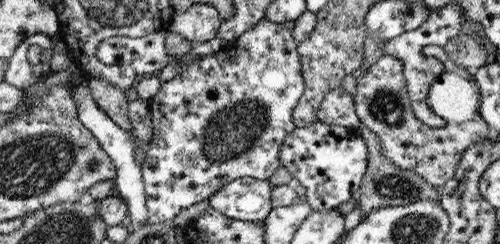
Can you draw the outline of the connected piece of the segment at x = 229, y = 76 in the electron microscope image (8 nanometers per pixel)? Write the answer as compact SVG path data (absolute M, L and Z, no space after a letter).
M261 19L256 25L248 28L240 38L224 50L204 55L202 58L178 59L176 64L180 67L181 74L174 79L163 82L159 92L149 101L153 133L151 142L146 150L146 157L142 165L139 165L143 178L147 214L151 220L158 223L162 223L165 220L173 220L177 214L180 214L182 210L186 210L192 204L208 200L214 192L218 192L220 188L224 188L224 185L232 182L232 180L240 177L254 177L260 180L270 178L280 166L280 150L285 136L288 136L288 133L294 131L297 127L294 125L294 119L292 119L292 110L294 110L294 107L305 92L297 43L292 37L292 31L288 30L284 24L276 24L267 19Z

